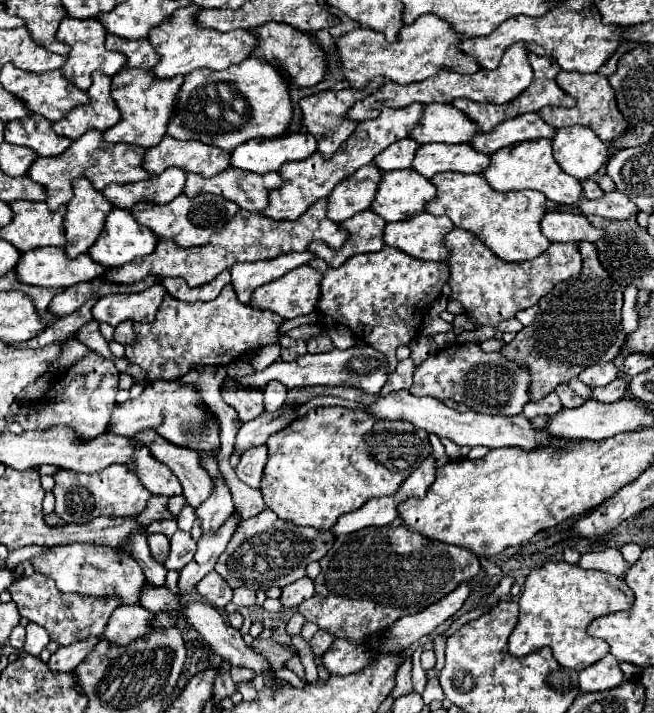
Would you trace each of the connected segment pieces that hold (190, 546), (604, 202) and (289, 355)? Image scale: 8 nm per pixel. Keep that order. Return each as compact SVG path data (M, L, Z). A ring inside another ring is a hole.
M177 529L175 535L171 537L171 555L165 563L169 571L181 571L195 555L195 541L191 539L191 533Z
M619 191L605 193L597 201L579 201L575 205L583 215L599 215L605 219L627 219L629 215L637 213L637 207L633 207L633 201L627 195L621 195ZM595 211L595 213L591 213Z
M283 335L283 337L281 337L279 345L281 345L281 359L283 359L283 361L293 361L293 359L297 359L297 357L299 357L297 341L289 339L287 335Z

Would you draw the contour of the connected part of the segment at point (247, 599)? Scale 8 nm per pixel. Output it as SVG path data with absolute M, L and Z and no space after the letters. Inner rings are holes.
M239 587L239 589L233 589L233 599L231 599L235 605L243 605L243 607L251 607L255 603L255 591L247 589L247 587Z

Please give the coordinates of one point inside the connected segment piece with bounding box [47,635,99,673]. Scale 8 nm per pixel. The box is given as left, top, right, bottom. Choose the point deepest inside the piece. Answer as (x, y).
(67, 658)

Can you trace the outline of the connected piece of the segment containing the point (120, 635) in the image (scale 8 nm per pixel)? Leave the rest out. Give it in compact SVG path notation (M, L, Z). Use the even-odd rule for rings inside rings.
M139 603L135 605L121 605L117 611L113 611L109 619L109 627L105 629L105 639L109 643L133 643L135 639L147 635L153 627L153 613L149 613Z

